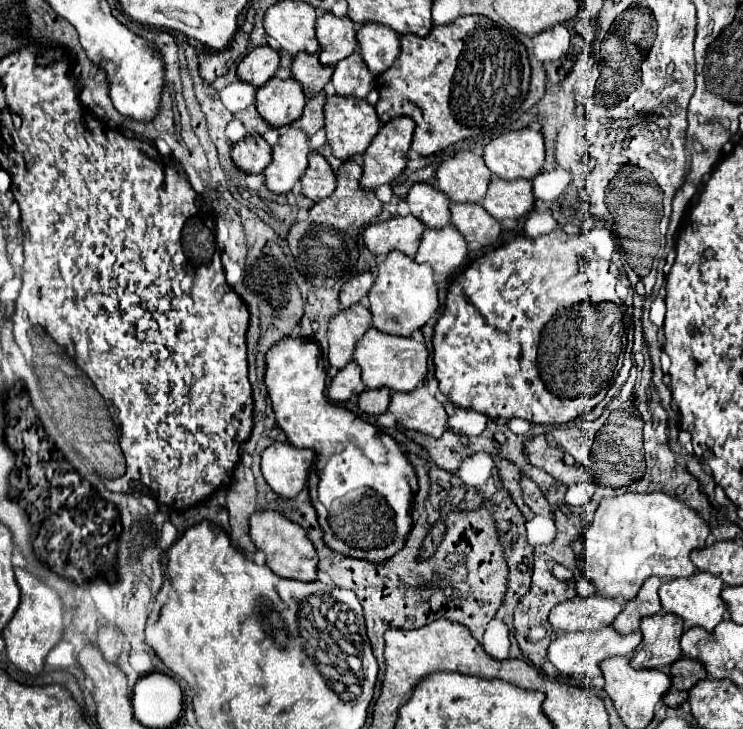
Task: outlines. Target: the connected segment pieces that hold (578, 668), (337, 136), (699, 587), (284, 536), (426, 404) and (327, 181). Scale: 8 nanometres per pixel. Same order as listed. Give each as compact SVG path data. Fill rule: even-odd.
M612 627L588 633L588 631L578 631L578 633L564 633L560 637L556 637L550 647L548 647L548 659L550 663L564 675L578 675L578 677L596 677L600 675L600 667L598 663L614 657L614 655L624 655L630 657L634 653L634 649L640 645L642 635L640 633L632 633L632 635L620 635L616 633Z
M332 95L332 97L326 99L324 117L326 117L324 129L326 129L326 135L328 135L328 143L332 147L334 157L338 157L340 161L352 159L354 155L362 155L380 131L380 119L376 115L376 109L366 99Z
M696 571L690 577L680 577L680 579L666 581L660 587L662 609L682 617L684 625L688 625L688 627L704 627L710 633L710 629L714 629L724 617L724 603L720 599L722 587L724 587L724 583L722 583L720 577L714 577L714 575L702 573L702 571Z
M272 509L254 511L250 517L250 537L258 549L266 553L266 565L280 577L298 579L298 581L314 581L318 557L314 545L310 543L306 531L298 523L290 523L290 519L274 513Z
M420 387L412 393L394 393L388 411L394 413L398 425L420 431L434 439L442 437L446 431L444 425L448 415L444 411L444 405L438 403L426 387Z
M318 153L310 155L310 165L300 181L302 193L312 201L320 201L336 189L336 173L332 171L330 163Z

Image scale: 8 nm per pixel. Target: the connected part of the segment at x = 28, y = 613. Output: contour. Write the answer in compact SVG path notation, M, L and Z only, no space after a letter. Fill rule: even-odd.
M18 567L14 569L14 573L20 585L20 605L14 617L8 621L8 625L2 631L2 637L6 641L6 655L20 671L38 675L44 667L44 659L48 651L62 639L62 633L64 633L62 599L52 587L48 587L44 581L40 581L32 573Z

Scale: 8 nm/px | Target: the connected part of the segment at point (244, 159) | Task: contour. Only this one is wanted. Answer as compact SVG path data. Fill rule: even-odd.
M248 135L234 143L232 159L244 173L264 173L272 161L272 149L260 135Z

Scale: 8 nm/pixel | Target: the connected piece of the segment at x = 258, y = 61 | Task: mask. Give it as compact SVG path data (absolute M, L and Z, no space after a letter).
M256 47L252 53L248 53L240 65L238 65L238 77L252 87L260 89L270 81L280 67L280 55L272 47Z

